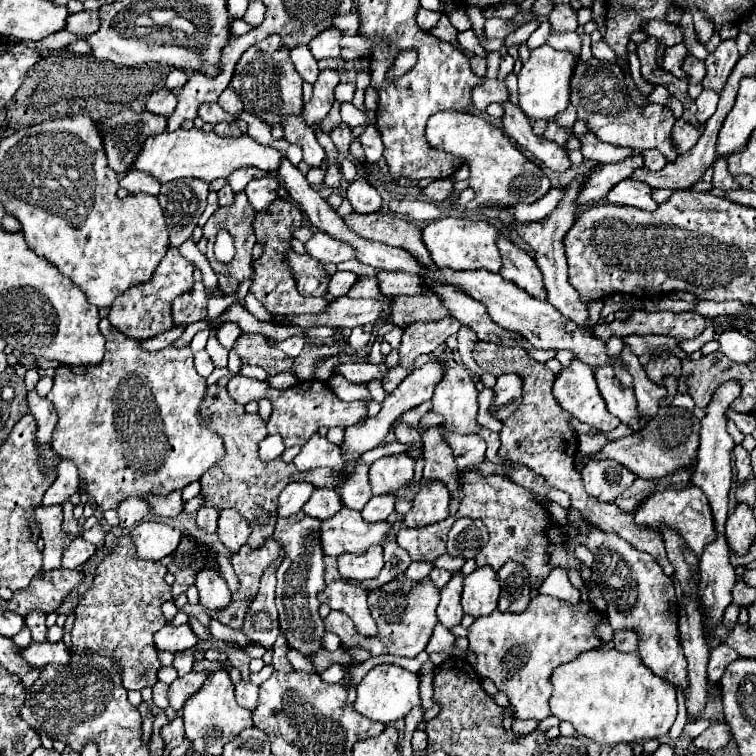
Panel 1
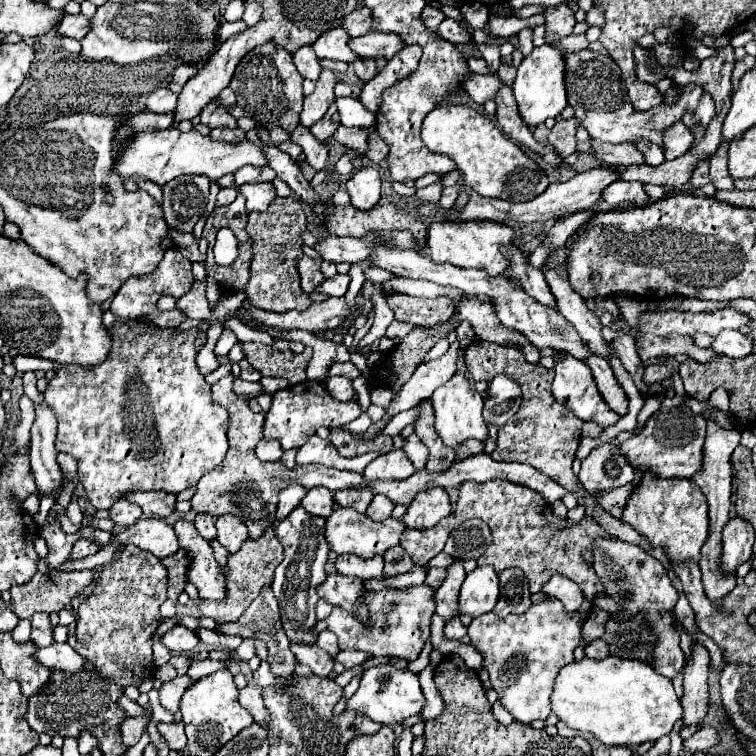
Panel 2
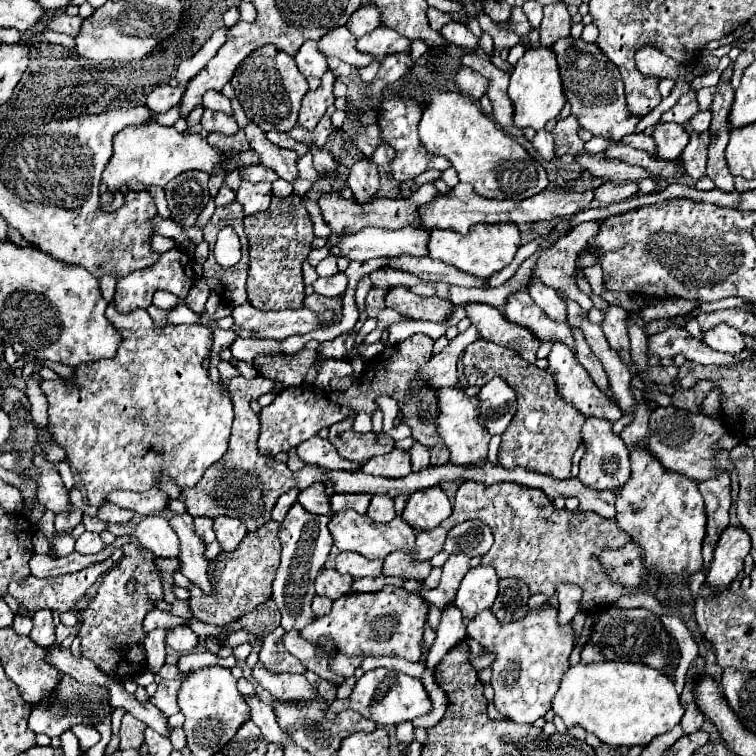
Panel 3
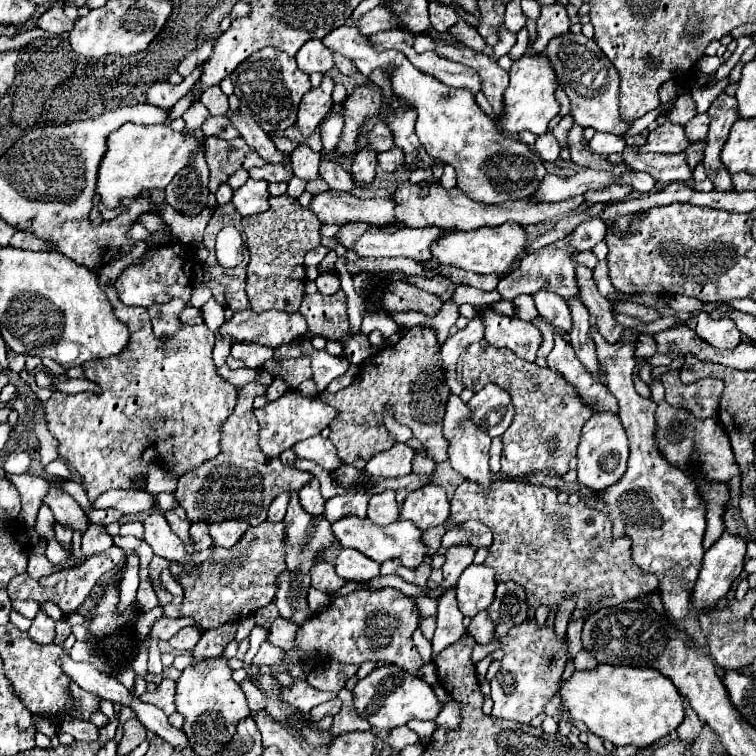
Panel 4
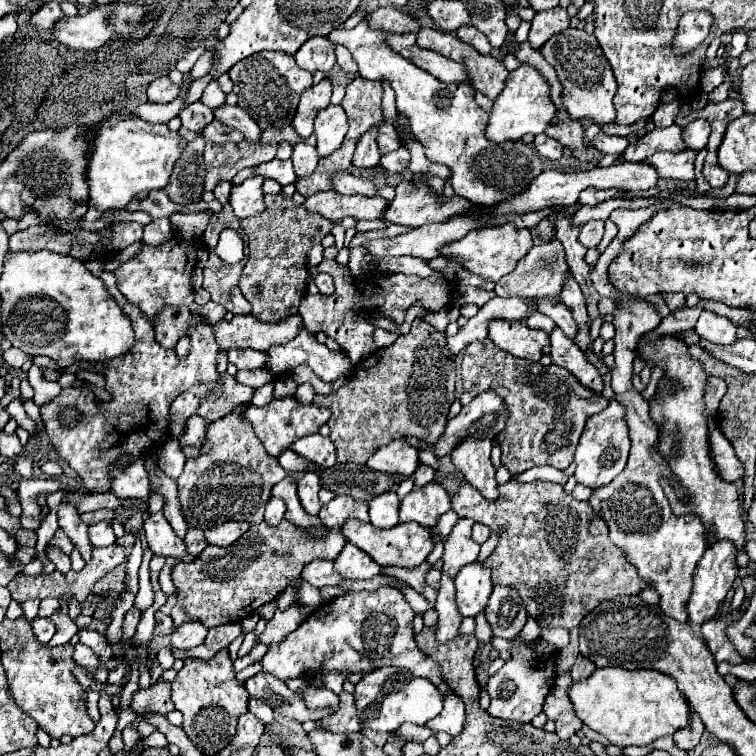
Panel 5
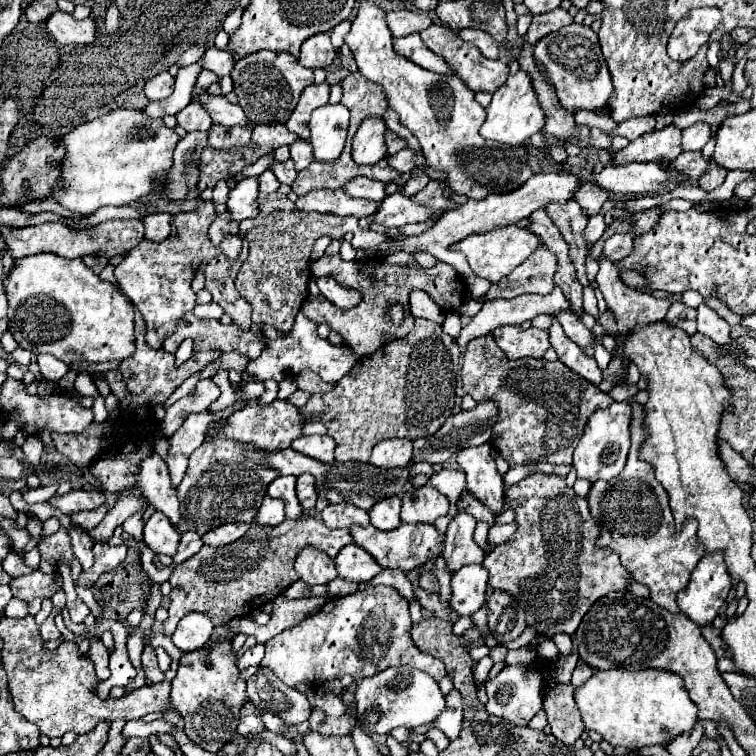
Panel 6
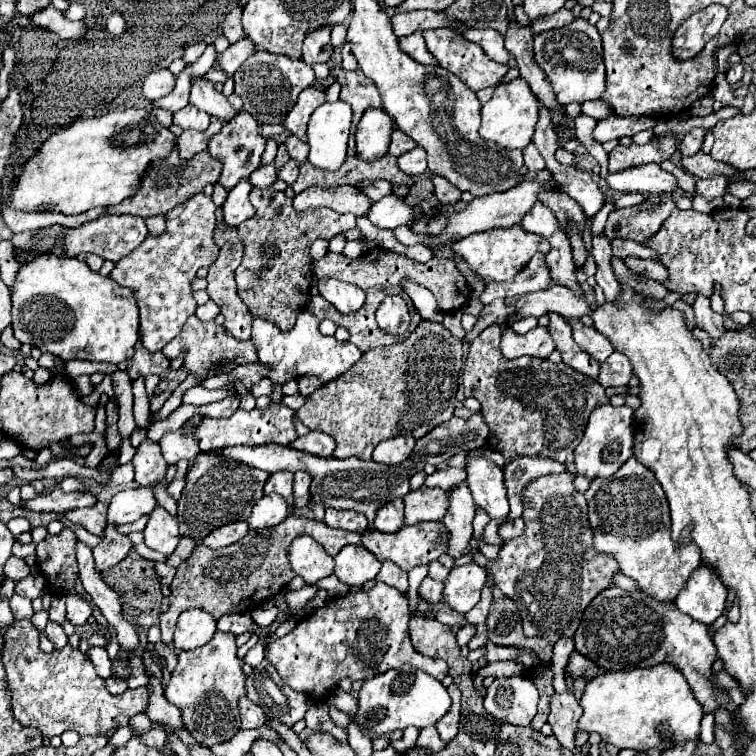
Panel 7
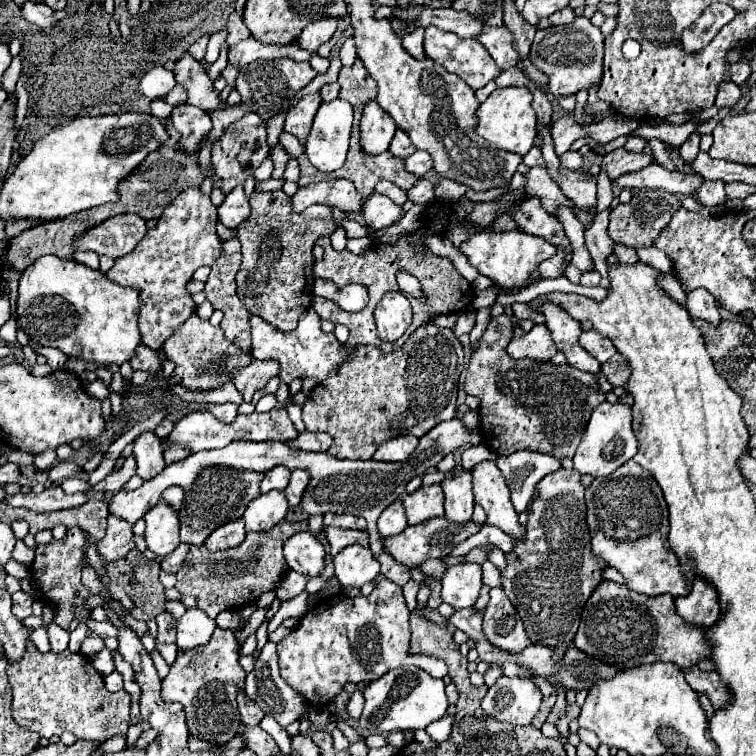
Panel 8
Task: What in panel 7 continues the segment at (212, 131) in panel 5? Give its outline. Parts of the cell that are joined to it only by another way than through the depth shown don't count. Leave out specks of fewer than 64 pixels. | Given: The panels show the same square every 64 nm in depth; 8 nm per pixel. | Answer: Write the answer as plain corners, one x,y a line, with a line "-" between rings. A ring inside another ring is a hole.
240,112
236,114
216,136
210,138
208,142
208,152
212,158
220,160
222,164
222,172
218,178
218,184
224,186
226,190
232,190
240,180
246,180
262,162
262,154
264,154
264,146
266,140
260,134
260,122
256,118
252,118
252,114
248,112

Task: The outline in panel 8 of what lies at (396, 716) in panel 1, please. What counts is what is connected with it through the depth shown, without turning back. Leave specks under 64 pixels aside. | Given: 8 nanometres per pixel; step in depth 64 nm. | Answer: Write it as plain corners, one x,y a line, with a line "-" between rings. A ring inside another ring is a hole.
408,666
400,670
390,670
382,678
370,682
364,690
364,712
358,720
362,730
374,730
380,734
390,734
396,730
418,730
426,728
430,722
442,718
448,708
448,700
444,694
444,682
440,678
432,678
428,672

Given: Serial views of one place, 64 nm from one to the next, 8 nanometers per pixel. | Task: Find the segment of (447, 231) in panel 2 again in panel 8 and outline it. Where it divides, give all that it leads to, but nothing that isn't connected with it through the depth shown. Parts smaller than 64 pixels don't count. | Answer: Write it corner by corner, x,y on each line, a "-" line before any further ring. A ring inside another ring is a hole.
482,230
474,236
470,236
462,246
460,252
468,258
468,262
484,276
488,276
494,284
518,290
528,284
532,278
532,272
538,268
538,264
550,256
556,254
556,248
546,242
540,236
526,234
522,230
512,230
512,232
490,232

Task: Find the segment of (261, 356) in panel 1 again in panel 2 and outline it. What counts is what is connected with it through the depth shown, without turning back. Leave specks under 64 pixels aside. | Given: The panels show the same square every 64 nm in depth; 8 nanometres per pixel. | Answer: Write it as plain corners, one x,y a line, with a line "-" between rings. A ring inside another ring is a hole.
246,342
244,344
246,360
262,374
274,378
286,378
292,386
304,382
306,366
312,360
312,348
306,348
302,354
296,352
278,352
264,344

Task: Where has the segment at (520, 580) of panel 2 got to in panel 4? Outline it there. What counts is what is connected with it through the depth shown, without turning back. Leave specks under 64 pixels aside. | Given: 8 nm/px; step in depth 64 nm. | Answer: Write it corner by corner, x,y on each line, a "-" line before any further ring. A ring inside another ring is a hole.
500,582
494,602
488,606
488,616
496,626
496,638
504,638
512,626
522,624
528,618
526,612
524,588
516,586
516,582

